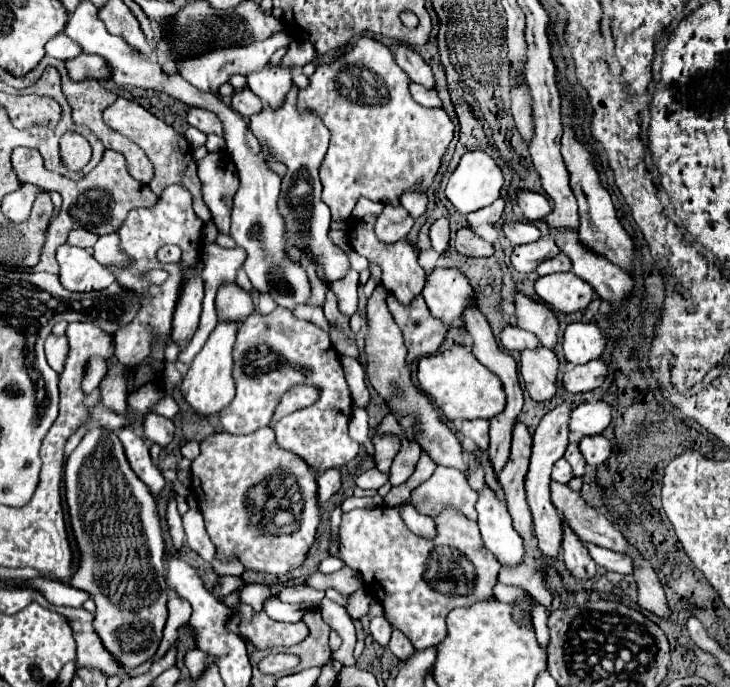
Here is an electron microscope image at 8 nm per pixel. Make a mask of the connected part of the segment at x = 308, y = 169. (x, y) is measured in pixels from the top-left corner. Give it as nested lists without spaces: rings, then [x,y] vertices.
[[[292,84],[280,108],[264,106],[258,114],[250,118],[250,130],[258,138],[266,140],[268,148],[272,150],[278,162],[284,162],[288,166],[288,172],[282,178],[282,192],[280,192],[280,212],[284,214],[288,226],[288,254],[296,258],[296,262],[310,262],[310,260],[324,262],[324,272],[328,274],[328,278],[340,280],[344,278],[344,274],[350,272],[350,260],[348,254],[328,238],[330,208],[320,198],[322,184],[318,178],[320,162],[328,150],[330,132],[316,114],[298,108],[298,92],[300,88]]]

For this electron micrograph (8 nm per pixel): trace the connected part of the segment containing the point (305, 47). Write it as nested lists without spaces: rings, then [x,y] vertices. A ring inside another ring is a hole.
[[[290,42],[288,52],[282,62],[288,68],[296,68],[296,66],[304,66],[312,62],[314,56],[316,56],[316,48],[312,42]]]

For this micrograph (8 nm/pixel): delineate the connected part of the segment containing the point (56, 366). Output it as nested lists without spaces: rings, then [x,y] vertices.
[[[50,334],[46,340],[46,360],[58,374],[64,370],[64,362],[68,358],[68,340],[66,336]]]

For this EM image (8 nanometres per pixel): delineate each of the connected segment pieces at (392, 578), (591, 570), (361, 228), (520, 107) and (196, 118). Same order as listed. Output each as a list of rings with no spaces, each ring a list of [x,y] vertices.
[[[378,506],[370,510],[344,512],[340,524],[340,558],[346,566],[362,574],[366,586],[370,586],[368,592],[384,606],[388,622],[396,626],[418,650],[436,646],[446,638],[446,616],[450,610],[490,600],[500,570],[500,564],[496,564],[492,552],[484,548],[478,524],[474,520],[464,518],[460,510],[446,506],[446,510],[442,510],[434,522],[436,536],[422,538],[406,528],[400,518],[400,508]]]
[[[568,522],[562,524],[562,558],[568,566],[568,570],[578,580],[590,580],[596,574],[596,562],[590,558],[584,542],[576,536],[576,532],[568,526]]]
[[[372,214],[356,220],[354,228],[348,232],[348,236],[350,236],[348,242],[350,242],[354,252],[358,252],[360,256],[366,256],[370,262],[380,266],[384,288],[388,288],[398,298],[400,304],[408,304],[412,300],[412,296],[418,296],[422,292],[424,282],[426,282],[426,272],[418,264],[416,250],[408,240],[398,240],[392,244],[378,240],[374,234],[374,222],[376,222],[376,216],[372,216]]]
[[[512,86],[512,116],[516,122],[518,132],[522,134],[524,142],[528,144],[532,138],[532,104],[530,104],[530,90],[528,86]]]
[[[190,106],[186,112],[186,120],[190,126],[198,128],[204,134],[218,134],[222,136],[222,124],[218,120],[218,116],[210,110],[198,108],[198,106]]]

